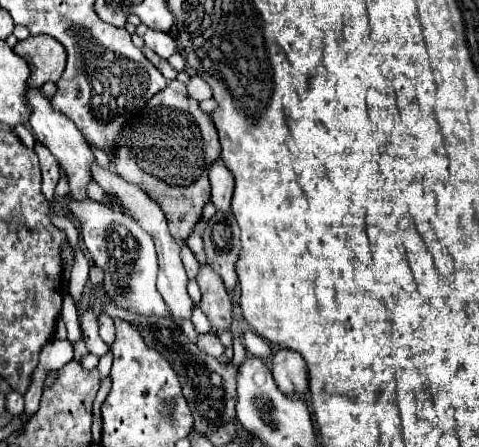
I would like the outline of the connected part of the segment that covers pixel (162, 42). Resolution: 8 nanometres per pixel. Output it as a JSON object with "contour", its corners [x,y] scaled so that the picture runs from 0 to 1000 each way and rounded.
{"contour":[[[288,56],[284,74],[305,92],[305,105],[313,105],[338,132],[351,132],[367,114],[367,87],[355,78],[355,69],[326,69],[305,56]]]}

